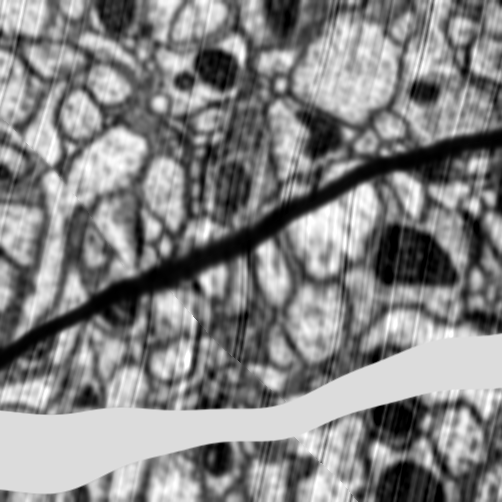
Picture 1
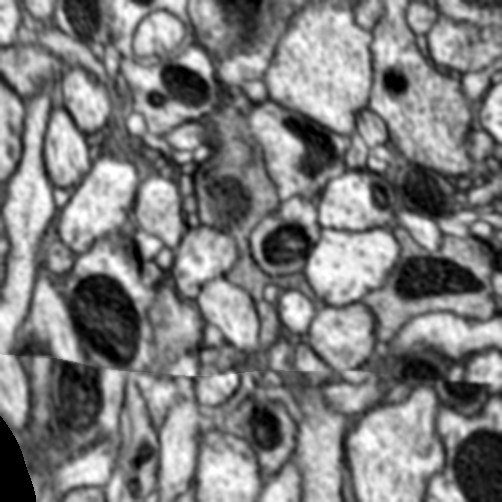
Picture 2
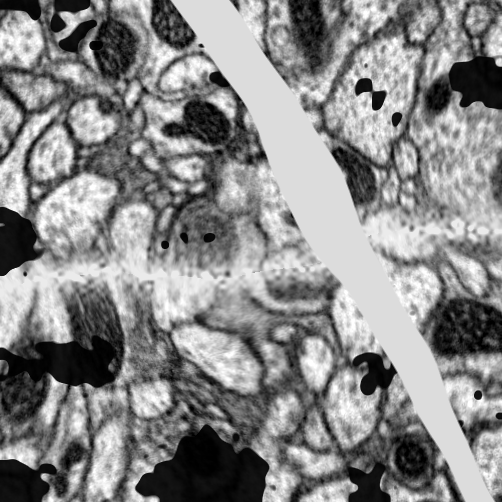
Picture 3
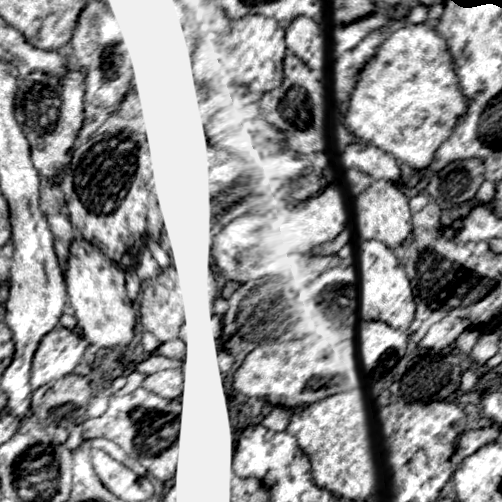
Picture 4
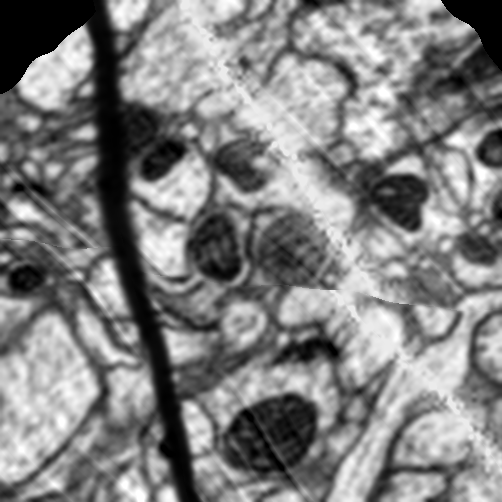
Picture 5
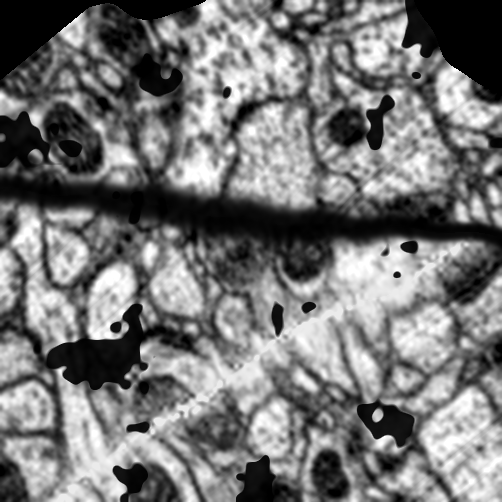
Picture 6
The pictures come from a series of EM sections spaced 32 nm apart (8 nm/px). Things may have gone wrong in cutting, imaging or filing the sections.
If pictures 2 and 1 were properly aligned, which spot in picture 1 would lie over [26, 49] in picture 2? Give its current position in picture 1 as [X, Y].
[53, 46]

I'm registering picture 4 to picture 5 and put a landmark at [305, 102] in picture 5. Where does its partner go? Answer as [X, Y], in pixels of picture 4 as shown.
[344, 448]

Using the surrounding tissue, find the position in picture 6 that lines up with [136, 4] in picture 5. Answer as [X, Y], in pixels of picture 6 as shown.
[448, 95]

